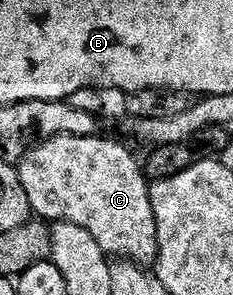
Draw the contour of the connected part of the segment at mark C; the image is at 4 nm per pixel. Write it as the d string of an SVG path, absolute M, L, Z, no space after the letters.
M96 135L93 137L54 137L48 141L44 141L41 145L36 145L34 149L28 151L23 160L18 162L17 168L19 178L21 179L21 187L25 187L25 195L29 195L29 203L31 204L32 214L36 218L42 219L48 223L77 223L77 227L85 227L85 231L89 231L89 235L93 235L93 239L97 239L97 243L101 247L101 251L106 253L108 258L122 259L124 261L134 261L135 264L144 267L154 266L155 260L159 257L159 244L157 243L157 219L153 215L153 203L151 202L151 185L148 182L147 174L144 166L135 162L135 157L122 145L119 141L110 141L104 135Z

